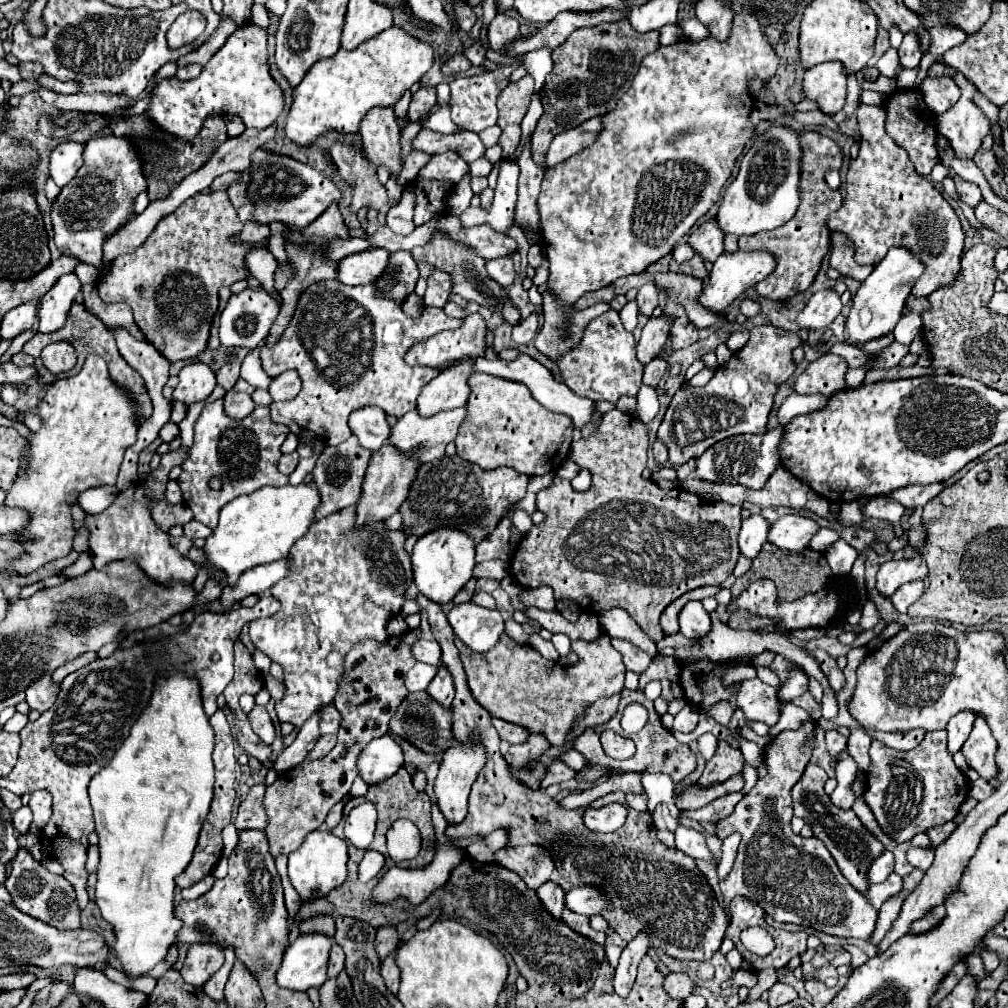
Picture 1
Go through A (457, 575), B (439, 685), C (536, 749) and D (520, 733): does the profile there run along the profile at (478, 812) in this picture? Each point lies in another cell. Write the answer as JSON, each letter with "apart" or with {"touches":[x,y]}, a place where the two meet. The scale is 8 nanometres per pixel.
{"A":{"touches":[431,599]},"B":{"touches":[452,681]},"C":{"touches":[506,761]},"D":{"touches":[495,729]}}

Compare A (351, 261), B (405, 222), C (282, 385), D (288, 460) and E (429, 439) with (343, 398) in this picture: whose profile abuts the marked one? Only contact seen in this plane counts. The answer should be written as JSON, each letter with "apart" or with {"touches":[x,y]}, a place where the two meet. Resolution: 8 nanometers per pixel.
{"A":{"touches":[354,285]},"B":"apart","C":{"touches":[300,388]},"D":"apart","E":{"touches":[406,412]}}

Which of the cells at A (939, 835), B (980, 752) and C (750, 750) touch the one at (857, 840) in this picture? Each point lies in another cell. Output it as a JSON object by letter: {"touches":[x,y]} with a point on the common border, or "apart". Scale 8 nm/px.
{"A":"apart","B":"apart","C":"apart"}

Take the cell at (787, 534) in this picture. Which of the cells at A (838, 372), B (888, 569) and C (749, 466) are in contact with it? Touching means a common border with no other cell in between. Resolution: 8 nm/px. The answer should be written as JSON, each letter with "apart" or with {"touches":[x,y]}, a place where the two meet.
{"A":"apart","B":"apart","C":"apart"}

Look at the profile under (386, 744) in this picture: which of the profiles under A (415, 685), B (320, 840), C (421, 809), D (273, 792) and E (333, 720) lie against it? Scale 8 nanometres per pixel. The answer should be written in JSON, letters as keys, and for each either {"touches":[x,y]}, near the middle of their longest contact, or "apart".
{"A":"apart","B":"apart","C":{"touches":[387,777]},"D":{"touches":[364,748]},"E":"apart"}

